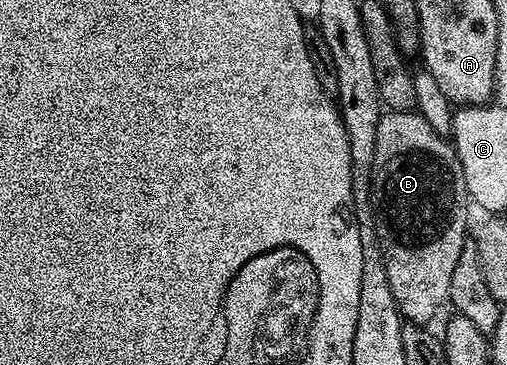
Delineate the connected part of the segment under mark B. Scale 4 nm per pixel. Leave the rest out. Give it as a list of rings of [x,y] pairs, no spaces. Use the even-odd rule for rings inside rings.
[[[413,110],[387,111],[381,115],[377,126],[371,197],[379,251],[383,254],[385,273],[389,273],[389,289],[393,289],[400,316],[408,323],[427,325],[438,313],[439,306],[448,302],[453,268],[457,265],[457,257],[461,257],[463,243],[469,238],[469,196],[454,146],[448,140],[446,143],[435,132],[434,125],[419,114],[418,110]]]

